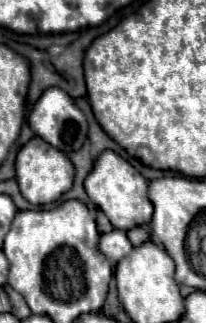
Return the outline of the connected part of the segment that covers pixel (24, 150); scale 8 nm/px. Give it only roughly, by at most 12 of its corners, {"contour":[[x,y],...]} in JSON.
{"contour":[[34,136],[16,156],[16,182],[30,204],[72,188],[74,166]]}

